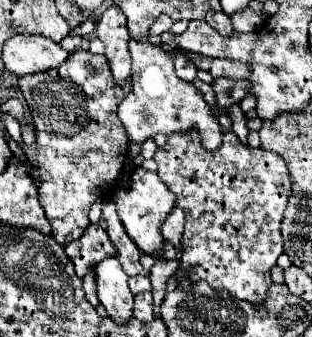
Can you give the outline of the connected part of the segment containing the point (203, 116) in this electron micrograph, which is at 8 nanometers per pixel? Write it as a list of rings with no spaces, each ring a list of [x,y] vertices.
[[[149,40],[143,42],[129,42],[129,52],[133,58],[133,74],[131,74],[131,82],[133,88],[131,92],[121,100],[119,104],[119,120],[123,122],[129,140],[143,144],[147,138],[155,136],[157,132],[161,134],[187,134],[191,130],[199,132],[201,138],[201,146],[207,152],[213,152],[215,148],[219,148],[219,144],[223,142],[223,130],[213,114],[213,110],[207,106],[207,102],[203,100],[203,94],[191,84],[191,82],[183,82],[173,68],[173,54],[149,44]]]

